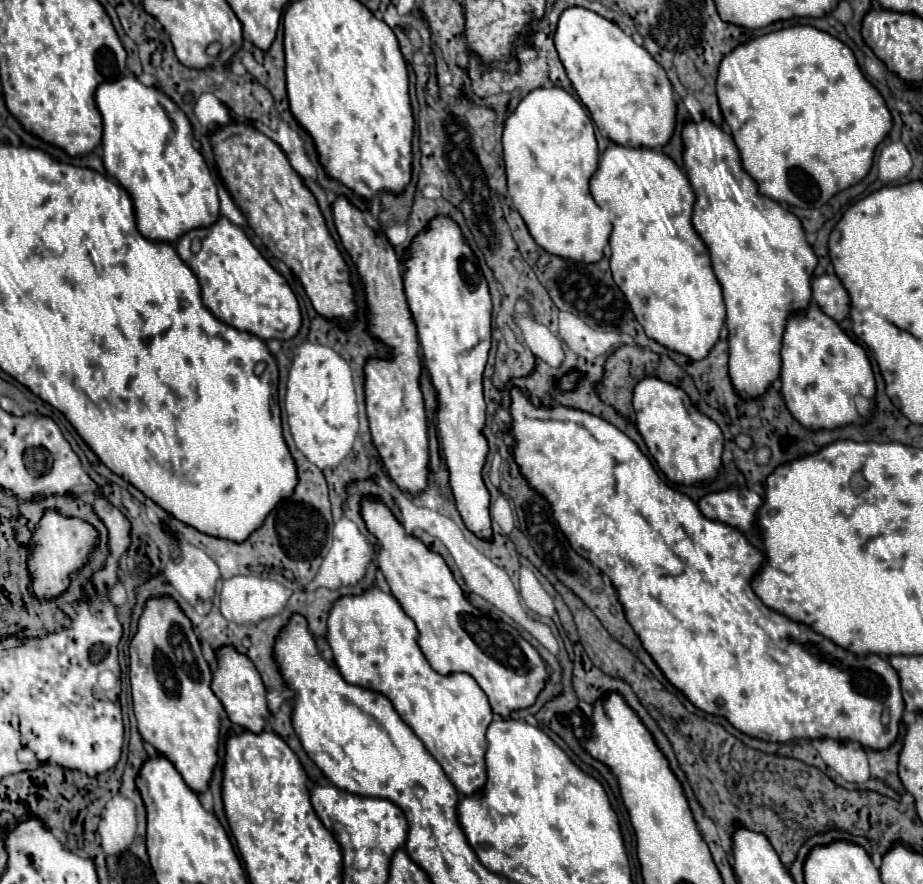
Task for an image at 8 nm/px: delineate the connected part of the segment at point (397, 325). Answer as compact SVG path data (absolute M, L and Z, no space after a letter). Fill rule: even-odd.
M337 196L331 210L341 242L357 264L357 272L365 284L371 324L369 330L373 336L393 348L391 360L369 360L365 364L365 404L373 444L377 446L379 456L395 484L405 492L417 494L427 486L429 438L423 396L419 390L419 342L403 288L401 262L397 260L397 254L389 244L379 220L373 218L369 210L359 210L347 196Z

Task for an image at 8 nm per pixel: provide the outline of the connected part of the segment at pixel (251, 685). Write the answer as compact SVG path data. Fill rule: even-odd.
M221 646L215 652L215 658L217 658L217 670L213 672L211 690L223 702L229 720L249 732L261 732L269 718L269 708L265 700L265 686L261 682L259 672L255 672L255 666L251 664L251 660L247 660L247 656L243 656L231 646Z

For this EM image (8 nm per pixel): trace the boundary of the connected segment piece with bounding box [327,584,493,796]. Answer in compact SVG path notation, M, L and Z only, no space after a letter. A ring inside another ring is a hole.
M377 584L363 590L359 596L341 596L329 610L327 618L327 642L333 650L333 660L341 672L341 676L357 686L375 690L387 696L393 702L393 708L401 716L401 720L415 732L415 736L425 744L431 756L441 764L447 778L455 784L461 796L469 796L477 792L485 784L485 730L493 720L493 712L485 692L479 684L465 672L453 674L437 674L423 652L417 646L417 626L403 612L401 604L393 594L383 592Z

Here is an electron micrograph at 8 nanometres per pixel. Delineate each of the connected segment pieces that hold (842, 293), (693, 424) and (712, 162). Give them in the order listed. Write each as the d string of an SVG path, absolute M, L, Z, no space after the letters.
M821 274L813 280L813 302L837 322L849 314L849 294L835 274Z
M643 378L633 394L635 422L663 474L679 484L707 482L717 476L723 452L721 428L689 400L687 392L661 378Z
M709 118L699 122L689 120L681 132L683 138L683 162L687 178L697 196L693 208L693 228L705 242L713 272L723 288L729 328L729 374L735 390L741 396L761 396L771 382L779 376L781 368L781 336L787 318L809 306L811 290L809 280L817 266L817 256L805 240L803 226L797 216L781 208L779 202L763 198L757 190L755 180L743 170L739 150L729 134L715 126Z

